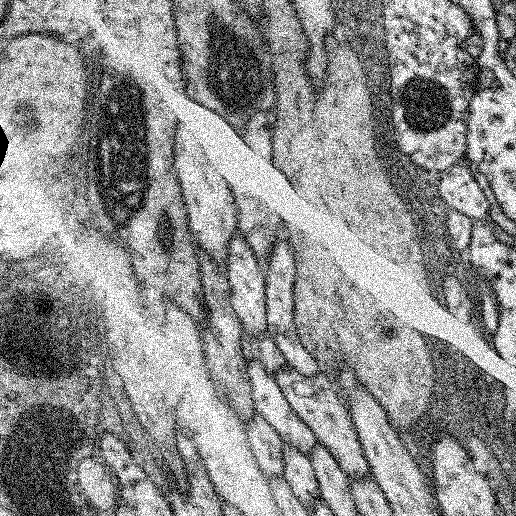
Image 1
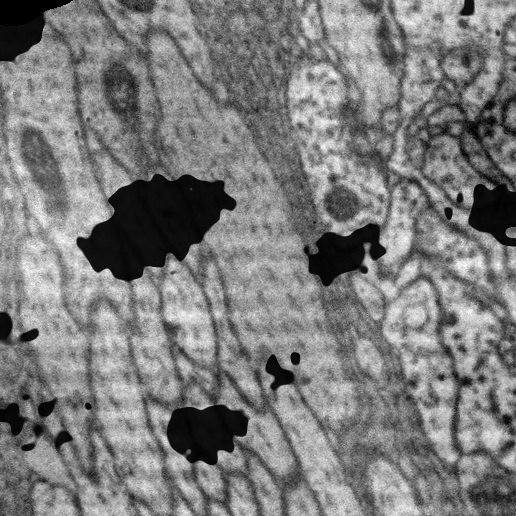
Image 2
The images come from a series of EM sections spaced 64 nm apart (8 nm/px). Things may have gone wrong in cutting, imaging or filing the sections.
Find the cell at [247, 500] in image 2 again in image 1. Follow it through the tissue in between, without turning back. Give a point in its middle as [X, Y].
[299, 472]

